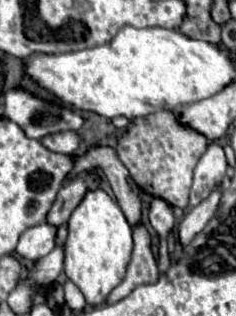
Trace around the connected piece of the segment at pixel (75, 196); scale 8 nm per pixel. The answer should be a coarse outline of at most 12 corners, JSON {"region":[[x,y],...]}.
{"region":[[87,172],[59,190],[47,212],[55,228],[67,222],[87,188],[99,186]]}

